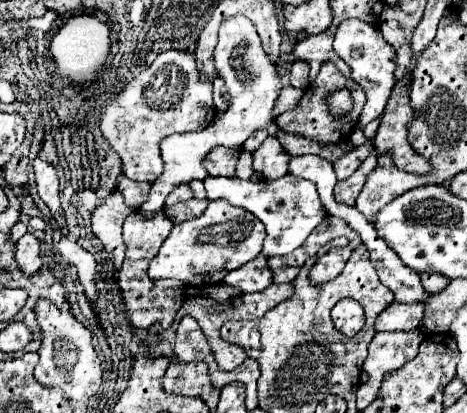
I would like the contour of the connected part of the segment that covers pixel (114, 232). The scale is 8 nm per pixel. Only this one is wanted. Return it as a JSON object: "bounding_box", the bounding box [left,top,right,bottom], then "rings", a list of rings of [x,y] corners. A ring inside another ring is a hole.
{"bounding_box":[92,192,132,268],"rings":[[[112,192],[112,196],[108,196],[92,212],[92,232],[102,240],[116,268],[120,268],[124,260],[126,244],[122,240],[122,222],[130,212],[132,208],[124,204],[124,198],[120,192]]]}

